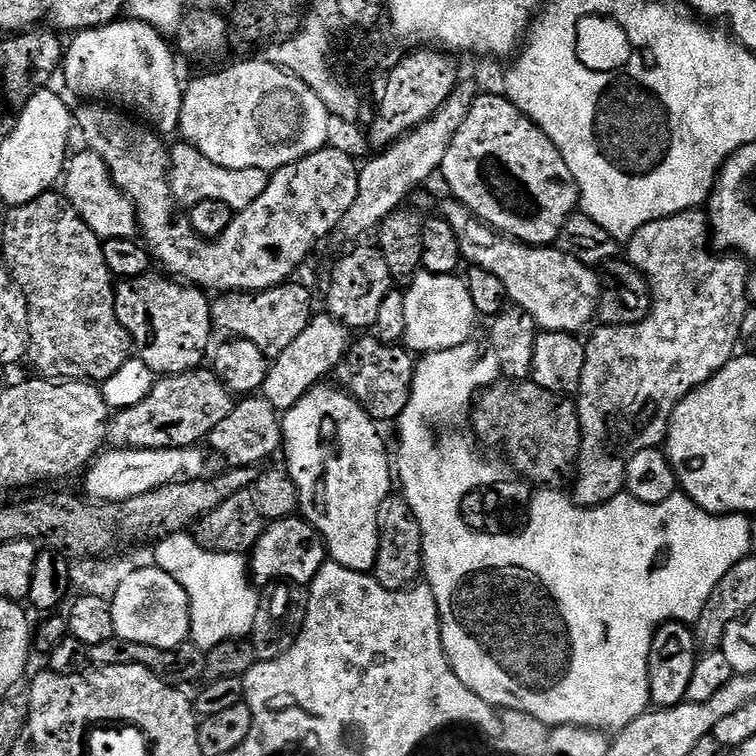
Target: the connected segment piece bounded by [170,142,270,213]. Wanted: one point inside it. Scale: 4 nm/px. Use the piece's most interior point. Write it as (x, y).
(194, 178)

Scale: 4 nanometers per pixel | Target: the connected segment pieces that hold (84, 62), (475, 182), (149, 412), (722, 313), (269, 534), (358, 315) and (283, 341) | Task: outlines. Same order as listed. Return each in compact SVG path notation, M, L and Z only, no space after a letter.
M124 18L119 21L112 21L112 23L104 25L100 28L84 29L81 32L75 33L71 37L71 44L67 45L63 55L62 63L62 75L64 74L64 80L70 91L84 96L83 99L86 100L105 100L112 102L114 98L120 98L121 107L128 110L133 110L132 108L139 110L138 113L153 129L162 136L167 136L166 134L175 135L179 131L180 120L181 120L181 110L182 102L184 101L184 84L178 76L178 68L176 66L176 60L174 58L175 53L173 47L168 46L167 40L160 32L159 29L149 26L146 23L142 23L140 20L133 20L131 18Z
M504 94L477 95L462 126L458 126L450 142L450 150L446 150L439 175L444 176L451 195L466 205L478 219L497 232L519 240L521 244L555 245L563 237L568 219L577 215L581 207L580 188L570 174L570 166L566 166L558 146L554 146L547 134Z
M201 366L192 372L157 379L142 402L119 409L108 421L107 443L112 448L195 448L230 415L233 393L215 372Z
M700 210L679 212L673 216L655 220L646 226L642 226L633 234L632 239L627 241L627 263L631 264L633 268L638 269L650 285L650 296L652 299L650 309L652 308L652 313L650 313L641 324L616 324L613 328L598 329L597 332L593 334L592 341L587 341L586 347L590 349L590 356L584 356L584 362L590 362L590 364L585 364L586 374L582 374L580 382L588 382L586 386L592 386L590 382L600 382L602 376L606 378L608 372L606 372L604 366L612 366L612 358L614 358L614 354L616 354L616 366L614 366L614 372L612 372L614 376L624 376L624 378L628 378L628 380L652 380L654 384L656 384L656 380L674 380L676 384L682 382L682 386L680 386L680 388L682 388L682 395L687 396L693 388L697 388L700 384L704 383L704 381L710 379L718 370L722 370L722 366L726 366L728 361L737 355L738 349L736 349L736 343L742 340L742 322L746 318L750 307L748 295L746 294L746 282L748 281L750 264L743 255L724 254L728 256L719 256L718 253L711 252L711 250L708 249L708 240L710 244L710 220L705 213L704 216L702 213L703 211Z
M294 515L271 521L265 527L262 538L250 553L250 572L261 585L271 580L289 580L292 584L308 586L328 559L328 549L324 547L320 531L299 515Z
M379 247L356 248L353 252L346 253L336 264L332 282L328 286L327 315L340 320L347 328L353 330L375 329L382 302L393 290L394 281L390 266L386 264L386 258L380 253Z
M289 282L277 288L267 288L264 292L226 292L212 300L212 322L232 338L254 342L262 354L275 358L298 339L298 334L306 330L312 321L312 292L304 284Z

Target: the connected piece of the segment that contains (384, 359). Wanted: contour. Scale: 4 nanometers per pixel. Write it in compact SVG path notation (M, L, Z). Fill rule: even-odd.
M375 335L365 336L368 336L365 340L357 339L353 343L344 361L336 368L335 383L357 397L373 420L399 421L410 402L412 380L416 374L413 353L403 346L384 344Z

